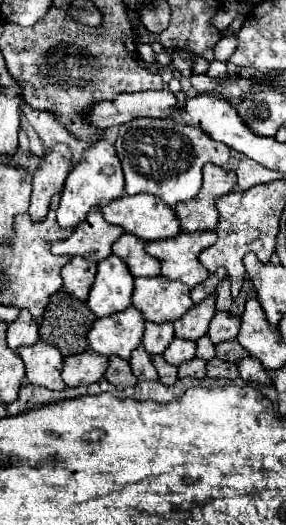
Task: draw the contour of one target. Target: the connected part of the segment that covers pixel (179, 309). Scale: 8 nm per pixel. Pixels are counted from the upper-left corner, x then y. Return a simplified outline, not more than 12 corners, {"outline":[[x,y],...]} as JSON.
{"outline":[[162,276],[136,278],[132,306],[148,322],[174,322],[190,288]]}

